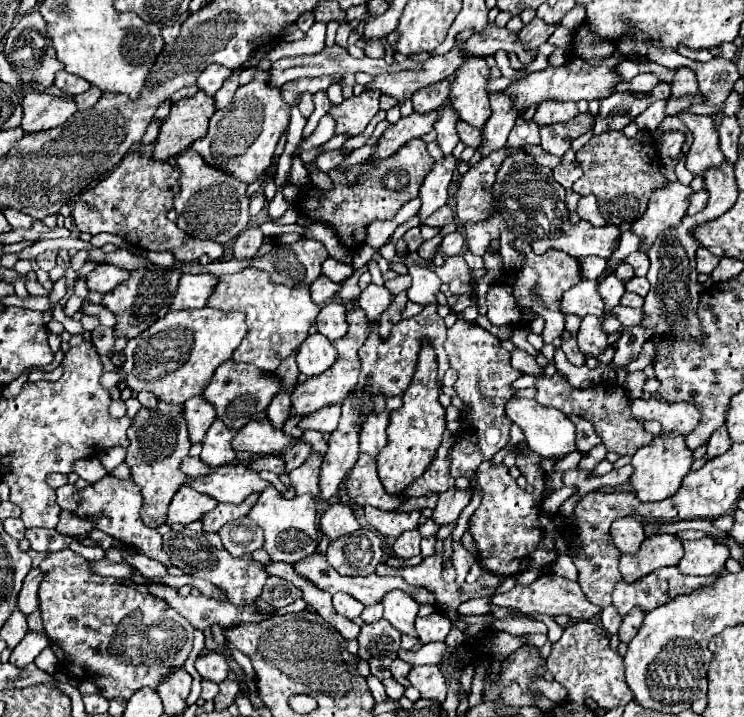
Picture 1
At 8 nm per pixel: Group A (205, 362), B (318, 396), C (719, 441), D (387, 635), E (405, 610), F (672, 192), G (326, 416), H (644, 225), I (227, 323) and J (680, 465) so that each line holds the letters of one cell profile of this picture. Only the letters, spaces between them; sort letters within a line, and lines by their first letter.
A I
B
C
D
E
F H
G
J

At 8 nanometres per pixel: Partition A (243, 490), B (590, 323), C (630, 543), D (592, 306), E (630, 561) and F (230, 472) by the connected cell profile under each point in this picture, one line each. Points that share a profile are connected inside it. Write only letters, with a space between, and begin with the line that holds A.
A F
B
C
D
E

